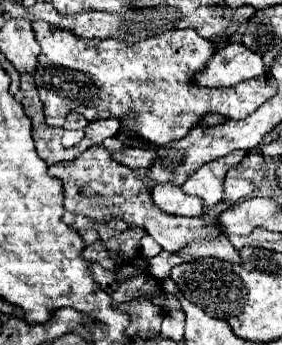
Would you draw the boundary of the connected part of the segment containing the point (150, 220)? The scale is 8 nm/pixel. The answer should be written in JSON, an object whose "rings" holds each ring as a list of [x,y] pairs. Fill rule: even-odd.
{"rings":[[[93,144],[81,156],[69,162],[49,166],[49,174],[57,176],[63,182],[65,194],[65,210],[83,214],[97,224],[105,224],[109,220],[123,220],[127,224],[145,228],[147,234],[167,252],[177,252],[187,244],[191,238],[215,238],[219,232],[215,230],[215,220],[209,216],[199,218],[185,218],[185,216],[171,216],[153,206],[149,188],[143,184],[137,174],[119,164],[103,144]]]}

